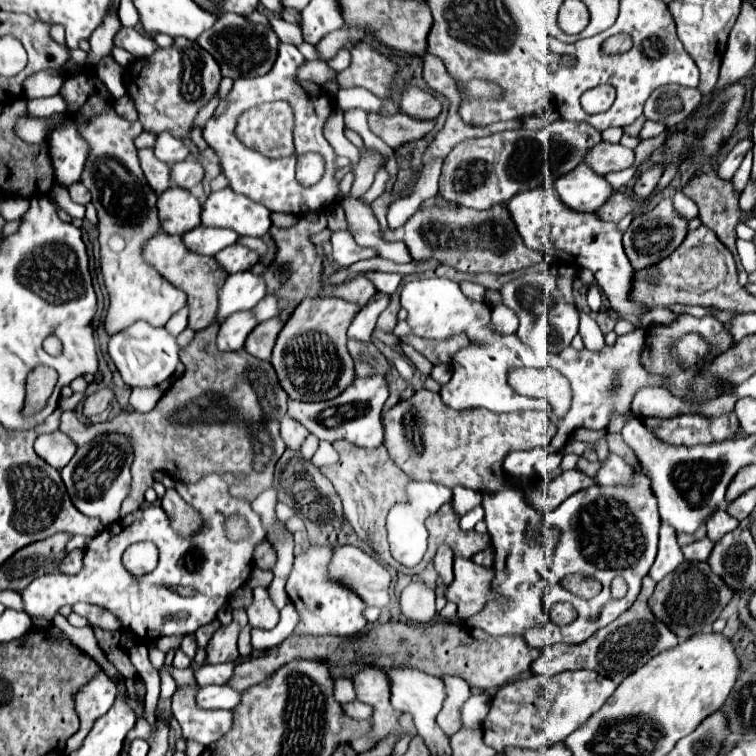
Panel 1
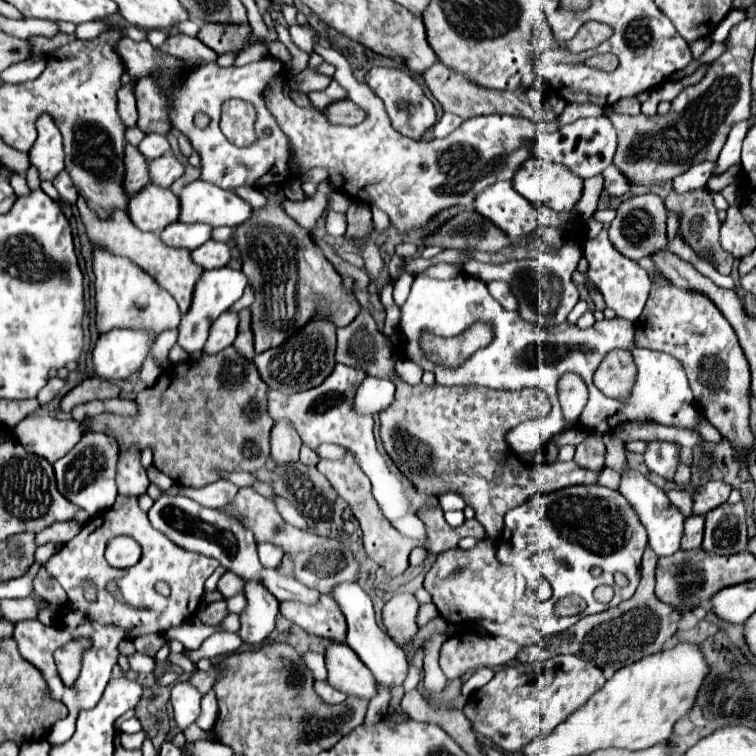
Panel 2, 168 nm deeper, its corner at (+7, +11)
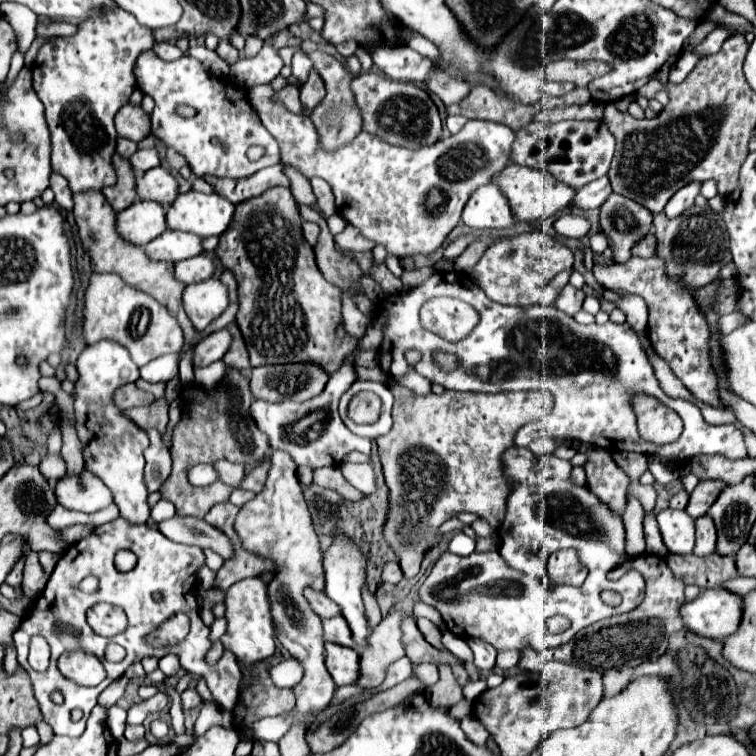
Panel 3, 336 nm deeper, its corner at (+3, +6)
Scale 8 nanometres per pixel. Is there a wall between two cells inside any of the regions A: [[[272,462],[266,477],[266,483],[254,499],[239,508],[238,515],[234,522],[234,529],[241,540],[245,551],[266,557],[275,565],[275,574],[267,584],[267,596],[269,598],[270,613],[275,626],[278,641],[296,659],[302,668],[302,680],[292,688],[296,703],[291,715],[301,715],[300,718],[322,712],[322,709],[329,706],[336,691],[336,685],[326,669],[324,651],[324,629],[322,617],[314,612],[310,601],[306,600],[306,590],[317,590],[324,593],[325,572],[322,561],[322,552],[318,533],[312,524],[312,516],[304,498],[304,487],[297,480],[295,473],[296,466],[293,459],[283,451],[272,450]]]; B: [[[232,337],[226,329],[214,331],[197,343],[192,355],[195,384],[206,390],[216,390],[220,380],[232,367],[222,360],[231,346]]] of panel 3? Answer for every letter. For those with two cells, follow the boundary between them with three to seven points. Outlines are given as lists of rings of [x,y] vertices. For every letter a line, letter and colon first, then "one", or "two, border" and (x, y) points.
A: one
B: two, border (221, 360), (207, 364), (194, 368)

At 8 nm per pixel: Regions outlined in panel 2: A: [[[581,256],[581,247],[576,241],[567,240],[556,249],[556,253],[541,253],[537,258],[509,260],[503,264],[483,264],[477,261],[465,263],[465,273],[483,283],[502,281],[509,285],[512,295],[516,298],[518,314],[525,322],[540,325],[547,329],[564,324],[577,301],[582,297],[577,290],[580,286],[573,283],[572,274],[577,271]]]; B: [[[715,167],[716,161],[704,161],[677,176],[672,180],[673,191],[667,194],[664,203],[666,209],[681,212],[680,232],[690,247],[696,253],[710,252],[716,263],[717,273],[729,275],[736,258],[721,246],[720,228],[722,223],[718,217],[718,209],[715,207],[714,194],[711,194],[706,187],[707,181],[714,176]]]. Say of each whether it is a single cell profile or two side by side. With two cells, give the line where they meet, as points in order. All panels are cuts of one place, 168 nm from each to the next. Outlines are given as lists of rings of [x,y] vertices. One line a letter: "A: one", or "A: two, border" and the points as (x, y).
A: one
B: two, border (705, 187), (696, 187), (684, 192), (673, 191)

